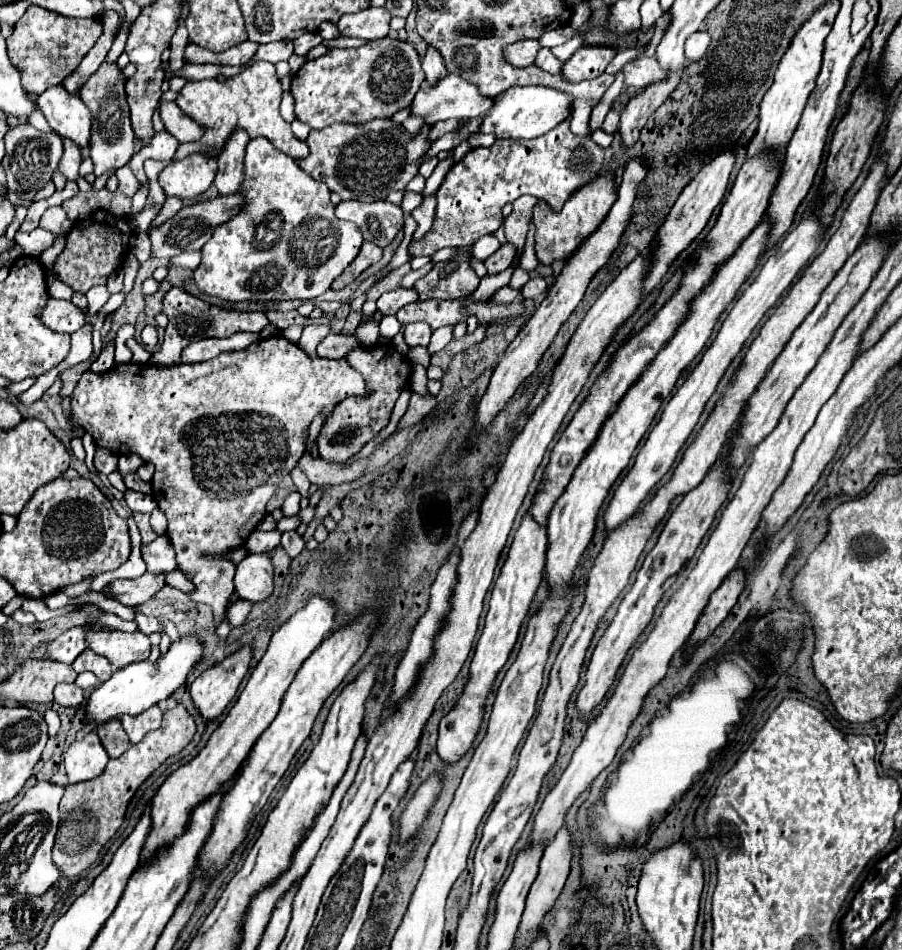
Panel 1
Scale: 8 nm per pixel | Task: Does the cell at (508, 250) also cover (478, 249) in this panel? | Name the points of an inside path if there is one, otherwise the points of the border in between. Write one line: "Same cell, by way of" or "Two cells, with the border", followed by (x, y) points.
Two cells, with the border (484, 261), (491, 254), (494, 254), (502, 246)

